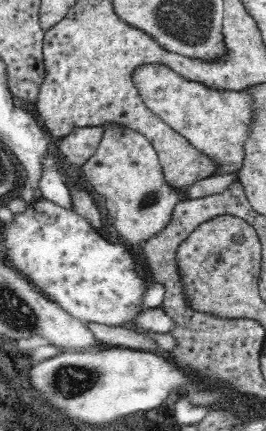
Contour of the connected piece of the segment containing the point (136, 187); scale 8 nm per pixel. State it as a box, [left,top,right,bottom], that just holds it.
[76,127,240,246]

